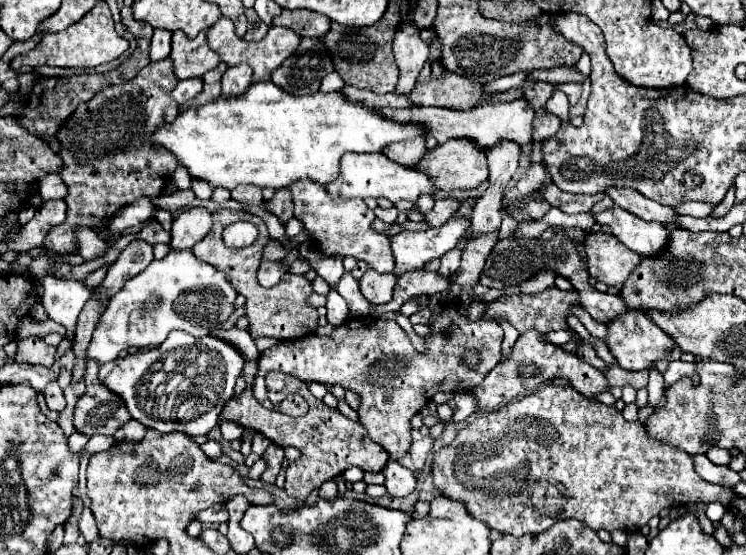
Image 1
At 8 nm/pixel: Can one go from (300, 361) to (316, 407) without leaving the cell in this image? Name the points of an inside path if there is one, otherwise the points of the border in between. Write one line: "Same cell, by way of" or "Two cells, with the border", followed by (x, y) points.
Two cells, with the border (266, 382), (267, 374), (275, 371), (296, 376), (304, 383), (308, 383)

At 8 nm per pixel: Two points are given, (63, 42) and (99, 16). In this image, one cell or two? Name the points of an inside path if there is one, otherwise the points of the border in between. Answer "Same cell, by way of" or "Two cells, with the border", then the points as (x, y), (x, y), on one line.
Same cell, by way of (90, 38)

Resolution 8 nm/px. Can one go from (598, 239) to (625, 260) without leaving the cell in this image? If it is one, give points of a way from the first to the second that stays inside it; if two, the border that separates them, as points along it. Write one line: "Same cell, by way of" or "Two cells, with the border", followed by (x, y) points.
Same cell, by way of (617, 258)

